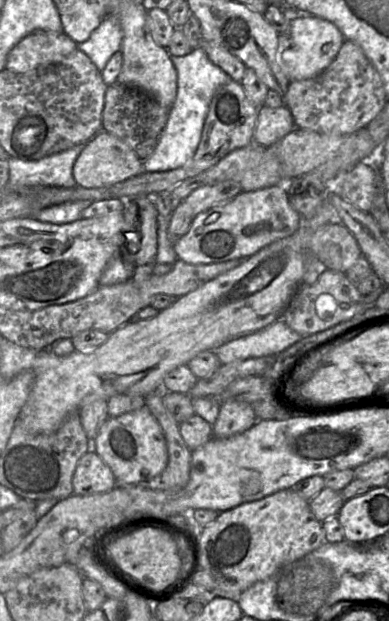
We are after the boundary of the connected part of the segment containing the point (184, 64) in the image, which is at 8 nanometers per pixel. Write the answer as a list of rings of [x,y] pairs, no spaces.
[[[202,47],[193,49],[185,56],[171,56],[171,60],[177,72],[177,95],[158,144],[152,155],[143,163],[144,173],[175,170],[193,158],[214,94],[219,87],[232,80],[209,60]]]

